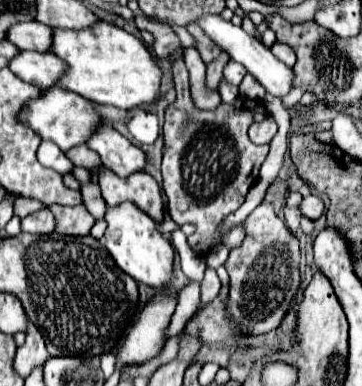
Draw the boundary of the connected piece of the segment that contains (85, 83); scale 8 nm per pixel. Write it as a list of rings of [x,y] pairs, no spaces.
[[[95,22],[81,30],[53,28],[51,52],[67,64],[67,70],[57,84],[63,90],[81,94],[95,104],[111,104],[115,108],[129,110],[135,106],[153,104],[159,96],[161,70],[157,62],[153,62],[147,46],[123,28],[107,22]]]

